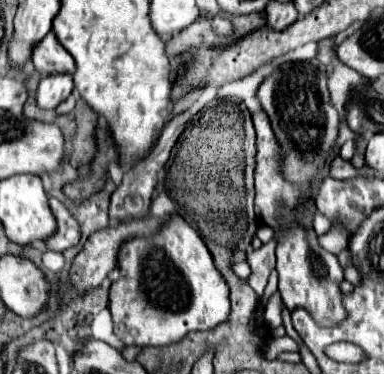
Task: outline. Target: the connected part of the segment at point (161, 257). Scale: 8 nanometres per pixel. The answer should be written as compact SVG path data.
M181 216L171 218L155 236L133 238L119 252L121 278L111 286L109 310L117 338L129 346L165 346L189 332L227 322L229 286L217 272L205 242Z

